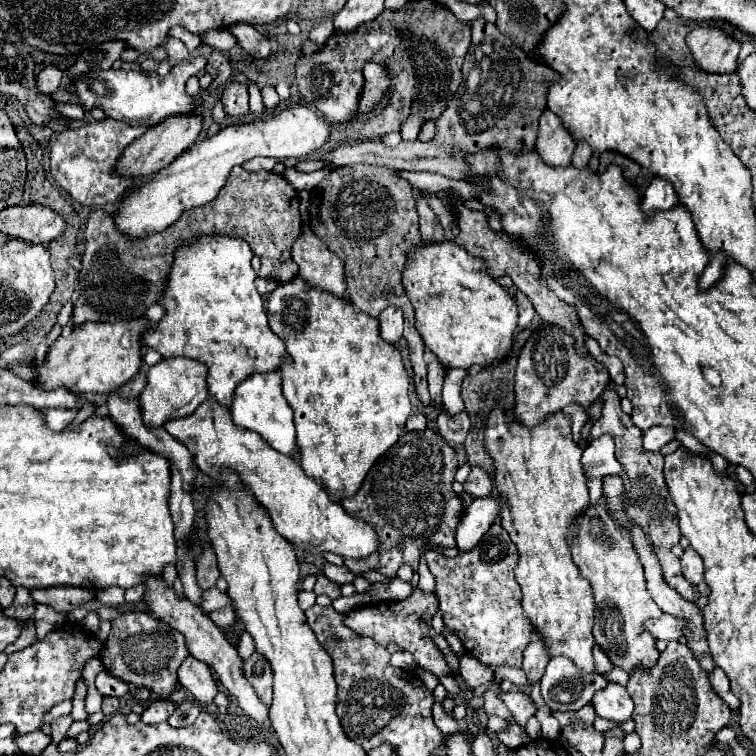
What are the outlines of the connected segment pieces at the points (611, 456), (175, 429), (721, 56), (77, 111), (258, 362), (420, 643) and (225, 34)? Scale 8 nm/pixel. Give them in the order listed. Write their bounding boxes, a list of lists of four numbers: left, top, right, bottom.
[[583,436,623,478],[165,398,381,560],[685,28,741,72],[55,104,85,120],[143,236,293,408],[343,588,451,676],[201,28,237,52]]

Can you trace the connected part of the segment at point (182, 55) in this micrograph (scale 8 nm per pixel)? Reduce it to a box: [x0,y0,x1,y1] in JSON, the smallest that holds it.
[165,40,189,62]

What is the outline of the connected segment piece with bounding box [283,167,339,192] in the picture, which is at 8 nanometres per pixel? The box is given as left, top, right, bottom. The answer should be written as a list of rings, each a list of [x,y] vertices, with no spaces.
[[[326,167],[323,170],[317,170],[317,172],[299,172],[299,170],[295,170],[295,168],[285,168],[285,172],[283,172],[283,176],[285,176],[285,180],[289,180],[289,184],[293,184],[293,188],[295,190],[313,190],[321,180],[325,180],[325,178],[334,170],[339,167]]]

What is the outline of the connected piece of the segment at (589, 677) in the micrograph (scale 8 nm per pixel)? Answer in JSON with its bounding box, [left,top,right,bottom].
[541,656,607,710]

